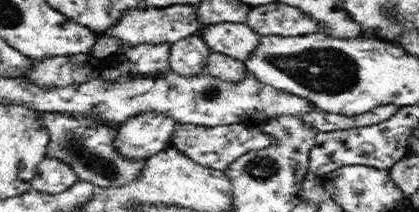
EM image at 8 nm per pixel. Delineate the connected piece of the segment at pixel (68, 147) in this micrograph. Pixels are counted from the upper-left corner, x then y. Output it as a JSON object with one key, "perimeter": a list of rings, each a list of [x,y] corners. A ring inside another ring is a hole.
{"perimeter":[[[37,111],[36,120],[49,138],[45,157],[67,164],[79,181],[90,182],[97,189],[121,188],[134,183],[145,174],[146,160],[123,156],[114,144],[119,134],[119,125],[105,123],[105,119],[99,115],[96,117],[93,113]]]}

